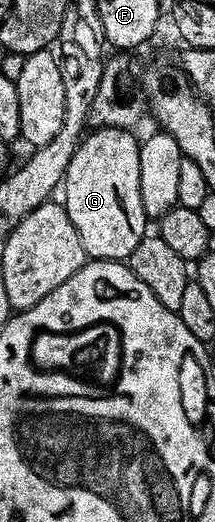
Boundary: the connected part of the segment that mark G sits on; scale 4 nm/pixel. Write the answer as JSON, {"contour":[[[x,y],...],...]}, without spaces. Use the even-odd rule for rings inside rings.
{"contour":[[[98,127],[89,130],[70,157],[70,165],[64,174],[62,202],[70,221],[74,221],[74,229],[78,229],[78,237],[82,237],[84,253],[89,260],[127,260],[128,255],[134,253],[134,245],[138,245],[138,241],[142,241],[149,230],[150,220],[142,209],[138,173],[141,140],[135,139],[132,134],[131,130],[122,127]]]}

